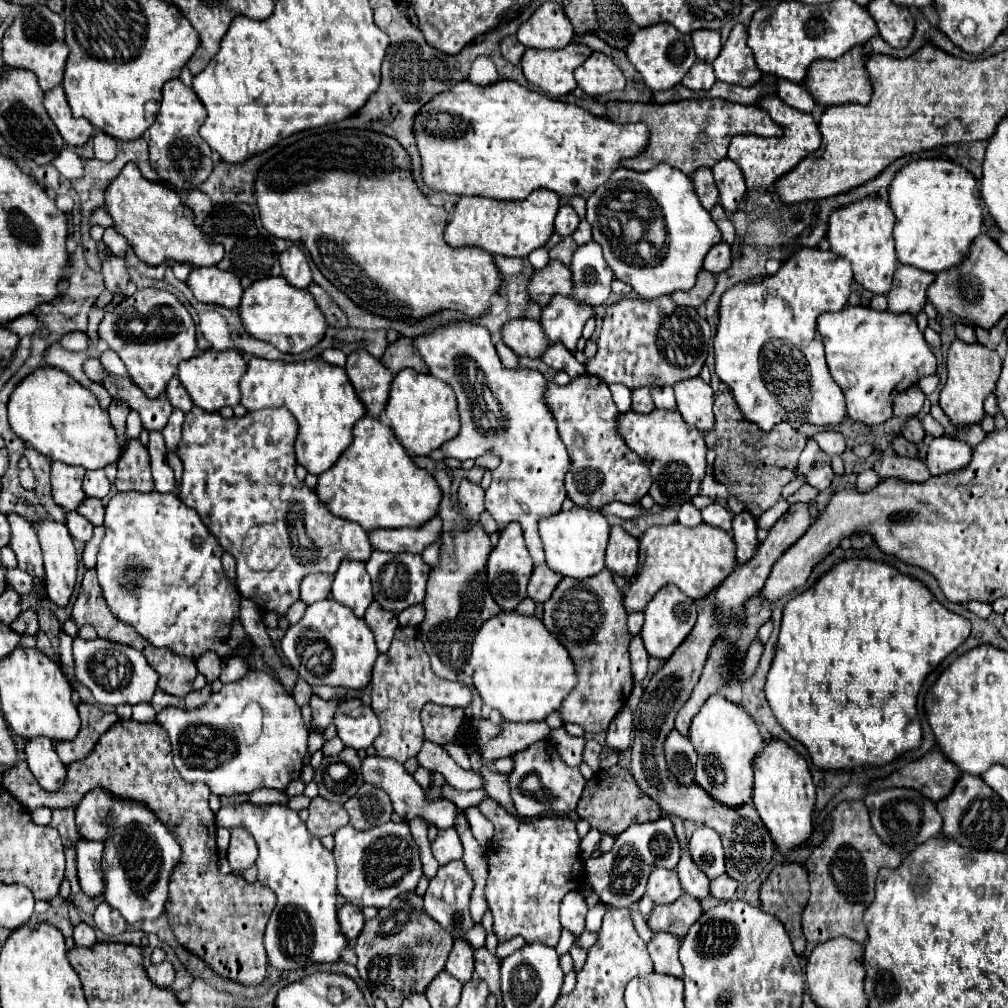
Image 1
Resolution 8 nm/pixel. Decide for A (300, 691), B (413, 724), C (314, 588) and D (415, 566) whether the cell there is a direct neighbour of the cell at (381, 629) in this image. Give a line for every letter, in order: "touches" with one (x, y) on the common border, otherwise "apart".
A: apart
B: touches (390, 643)
C: apart
D: touches (384, 607)

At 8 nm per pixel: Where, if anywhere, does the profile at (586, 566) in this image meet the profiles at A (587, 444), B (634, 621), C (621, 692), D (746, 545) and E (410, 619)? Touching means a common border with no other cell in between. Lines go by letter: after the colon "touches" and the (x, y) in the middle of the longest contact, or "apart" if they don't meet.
A: touches (586, 508)
B: apart
C: touches (584, 577)
D: apart
E: apart

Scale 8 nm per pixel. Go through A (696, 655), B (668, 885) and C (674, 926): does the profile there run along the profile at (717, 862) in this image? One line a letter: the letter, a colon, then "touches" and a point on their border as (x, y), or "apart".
A: touches (720, 840)
B: apart
C: apart

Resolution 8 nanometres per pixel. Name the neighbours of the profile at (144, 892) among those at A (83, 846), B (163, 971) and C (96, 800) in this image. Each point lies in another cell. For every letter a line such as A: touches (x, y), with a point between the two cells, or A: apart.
A: touches (102, 870)
B: apart
C: touches (107, 818)

